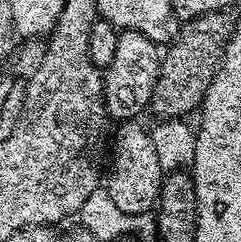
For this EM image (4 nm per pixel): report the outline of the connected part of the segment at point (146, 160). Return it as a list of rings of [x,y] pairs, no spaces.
[[[133,119],[130,121],[119,122],[112,135],[110,147],[110,158],[106,171],[106,188],[110,199],[117,204],[118,210],[123,214],[138,214],[145,216],[149,214],[159,202],[161,183],[164,179],[165,171],[160,165],[160,160],[152,143],[152,139],[146,127],[140,125],[140,121]]]

